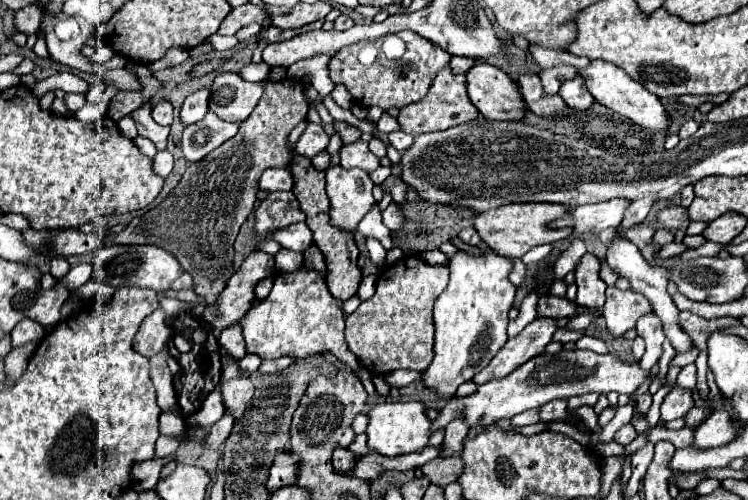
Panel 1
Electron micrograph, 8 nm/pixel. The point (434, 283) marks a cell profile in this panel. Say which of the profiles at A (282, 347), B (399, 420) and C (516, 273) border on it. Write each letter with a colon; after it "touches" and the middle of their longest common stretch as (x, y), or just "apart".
A: touches (347, 344)
B: apart
C: apart

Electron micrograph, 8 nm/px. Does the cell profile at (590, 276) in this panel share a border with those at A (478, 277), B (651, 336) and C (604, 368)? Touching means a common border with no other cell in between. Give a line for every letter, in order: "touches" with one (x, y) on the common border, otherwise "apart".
A: apart
B: apart
C: apart

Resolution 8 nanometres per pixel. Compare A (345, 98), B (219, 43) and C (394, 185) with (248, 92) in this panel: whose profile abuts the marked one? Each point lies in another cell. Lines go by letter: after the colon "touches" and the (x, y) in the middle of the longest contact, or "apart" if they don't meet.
A: apart
B: apart
C: apart

